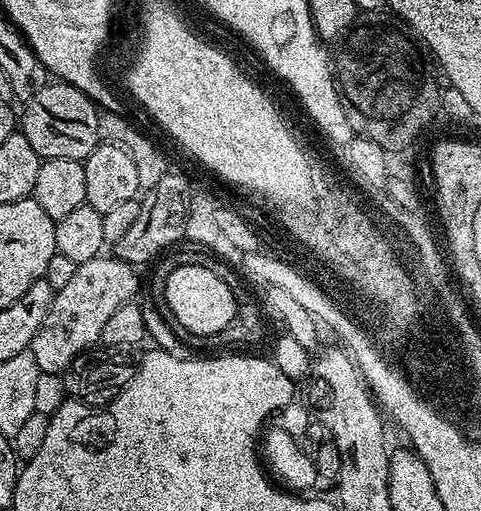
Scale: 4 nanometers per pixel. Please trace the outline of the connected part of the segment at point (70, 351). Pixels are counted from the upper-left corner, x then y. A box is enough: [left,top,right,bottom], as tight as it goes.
[30,254,140,373]

